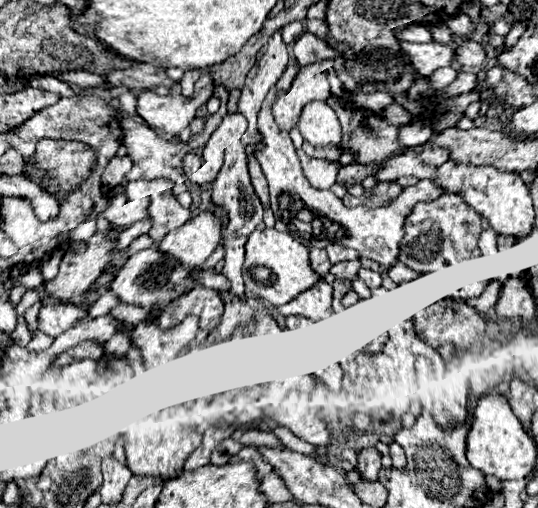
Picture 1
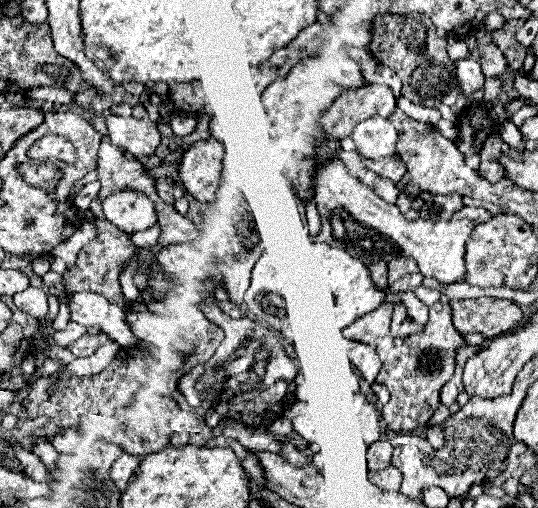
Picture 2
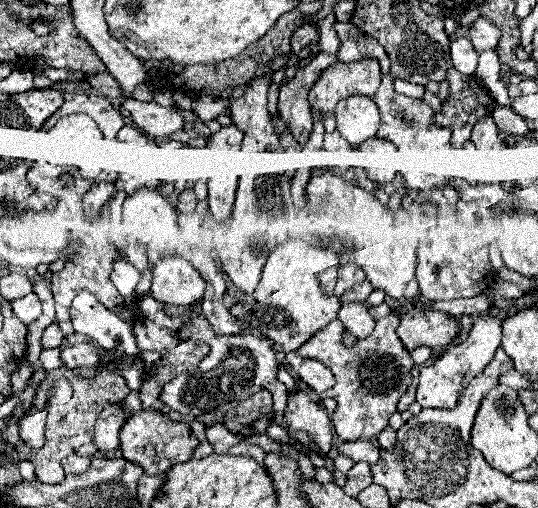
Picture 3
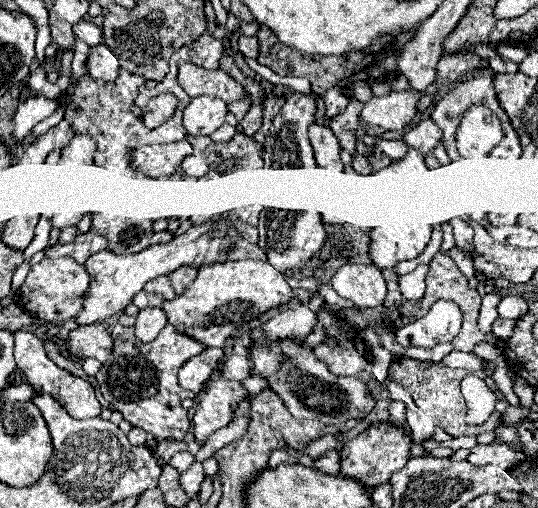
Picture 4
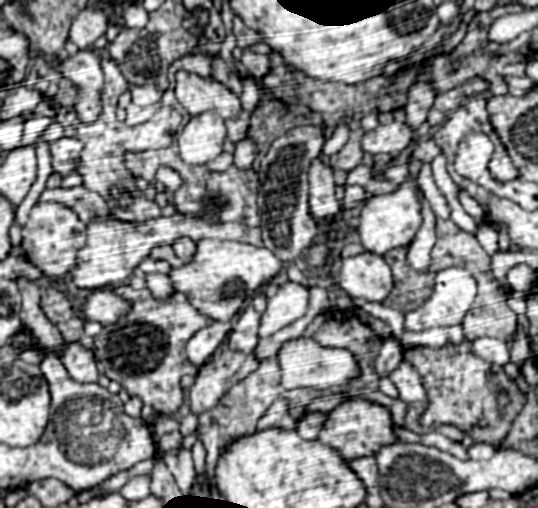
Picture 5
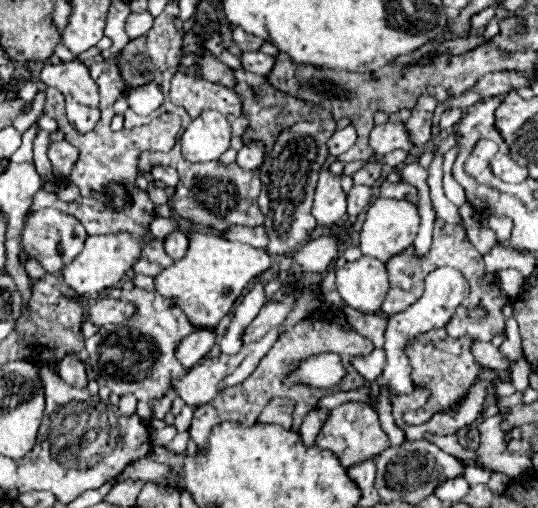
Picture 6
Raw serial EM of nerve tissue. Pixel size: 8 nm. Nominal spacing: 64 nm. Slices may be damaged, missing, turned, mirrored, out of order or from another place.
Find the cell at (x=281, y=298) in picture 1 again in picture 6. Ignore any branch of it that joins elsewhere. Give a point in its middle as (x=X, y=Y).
(x=215, y=274)

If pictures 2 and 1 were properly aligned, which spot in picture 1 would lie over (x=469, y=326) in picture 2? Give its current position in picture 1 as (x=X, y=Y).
(x=428, y=335)

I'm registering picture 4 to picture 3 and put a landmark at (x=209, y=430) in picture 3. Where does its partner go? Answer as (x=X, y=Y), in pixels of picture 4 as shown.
(x=325, y=442)

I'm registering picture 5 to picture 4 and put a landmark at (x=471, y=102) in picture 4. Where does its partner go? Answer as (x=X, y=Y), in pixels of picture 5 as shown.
(x=466, y=124)

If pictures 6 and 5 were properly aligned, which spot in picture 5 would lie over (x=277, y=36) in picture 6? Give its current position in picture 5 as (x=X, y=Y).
(x=274, y=40)

